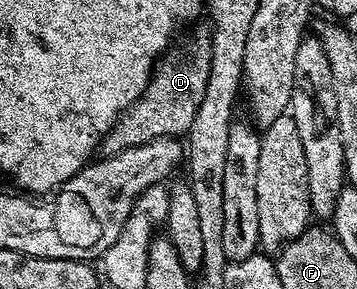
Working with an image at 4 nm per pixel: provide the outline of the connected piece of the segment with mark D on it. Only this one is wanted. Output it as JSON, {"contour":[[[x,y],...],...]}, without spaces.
{"contour":[[[209,30],[185,35],[162,52],[144,93],[114,122],[113,129],[100,144],[103,156],[116,155],[124,149],[144,145],[165,135],[182,137],[189,132],[196,111],[200,109],[200,101],[204,101],[204,89],[208,85],[208,69],[212,61],[212,45]]]}

